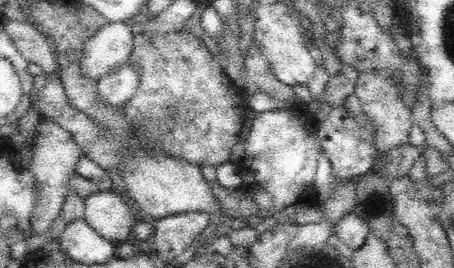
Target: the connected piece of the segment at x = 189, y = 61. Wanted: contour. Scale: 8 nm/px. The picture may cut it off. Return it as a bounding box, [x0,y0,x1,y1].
[35,31,248,174]

